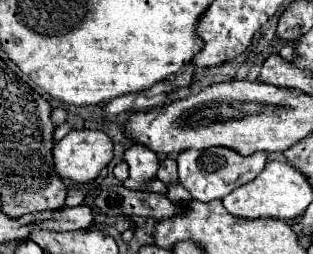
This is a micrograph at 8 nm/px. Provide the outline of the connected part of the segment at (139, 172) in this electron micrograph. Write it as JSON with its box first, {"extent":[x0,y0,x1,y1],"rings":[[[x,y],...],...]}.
{"extent":[123,143,159,189],"rings":[[[133,143],[123,153],[123,161],[129,165],[129,179],[123,183],[127,189],[141,189],[141,185],[155,177],[155,171],[159,167],[159,159],[153,151],[145,149],[143,145]]]}

